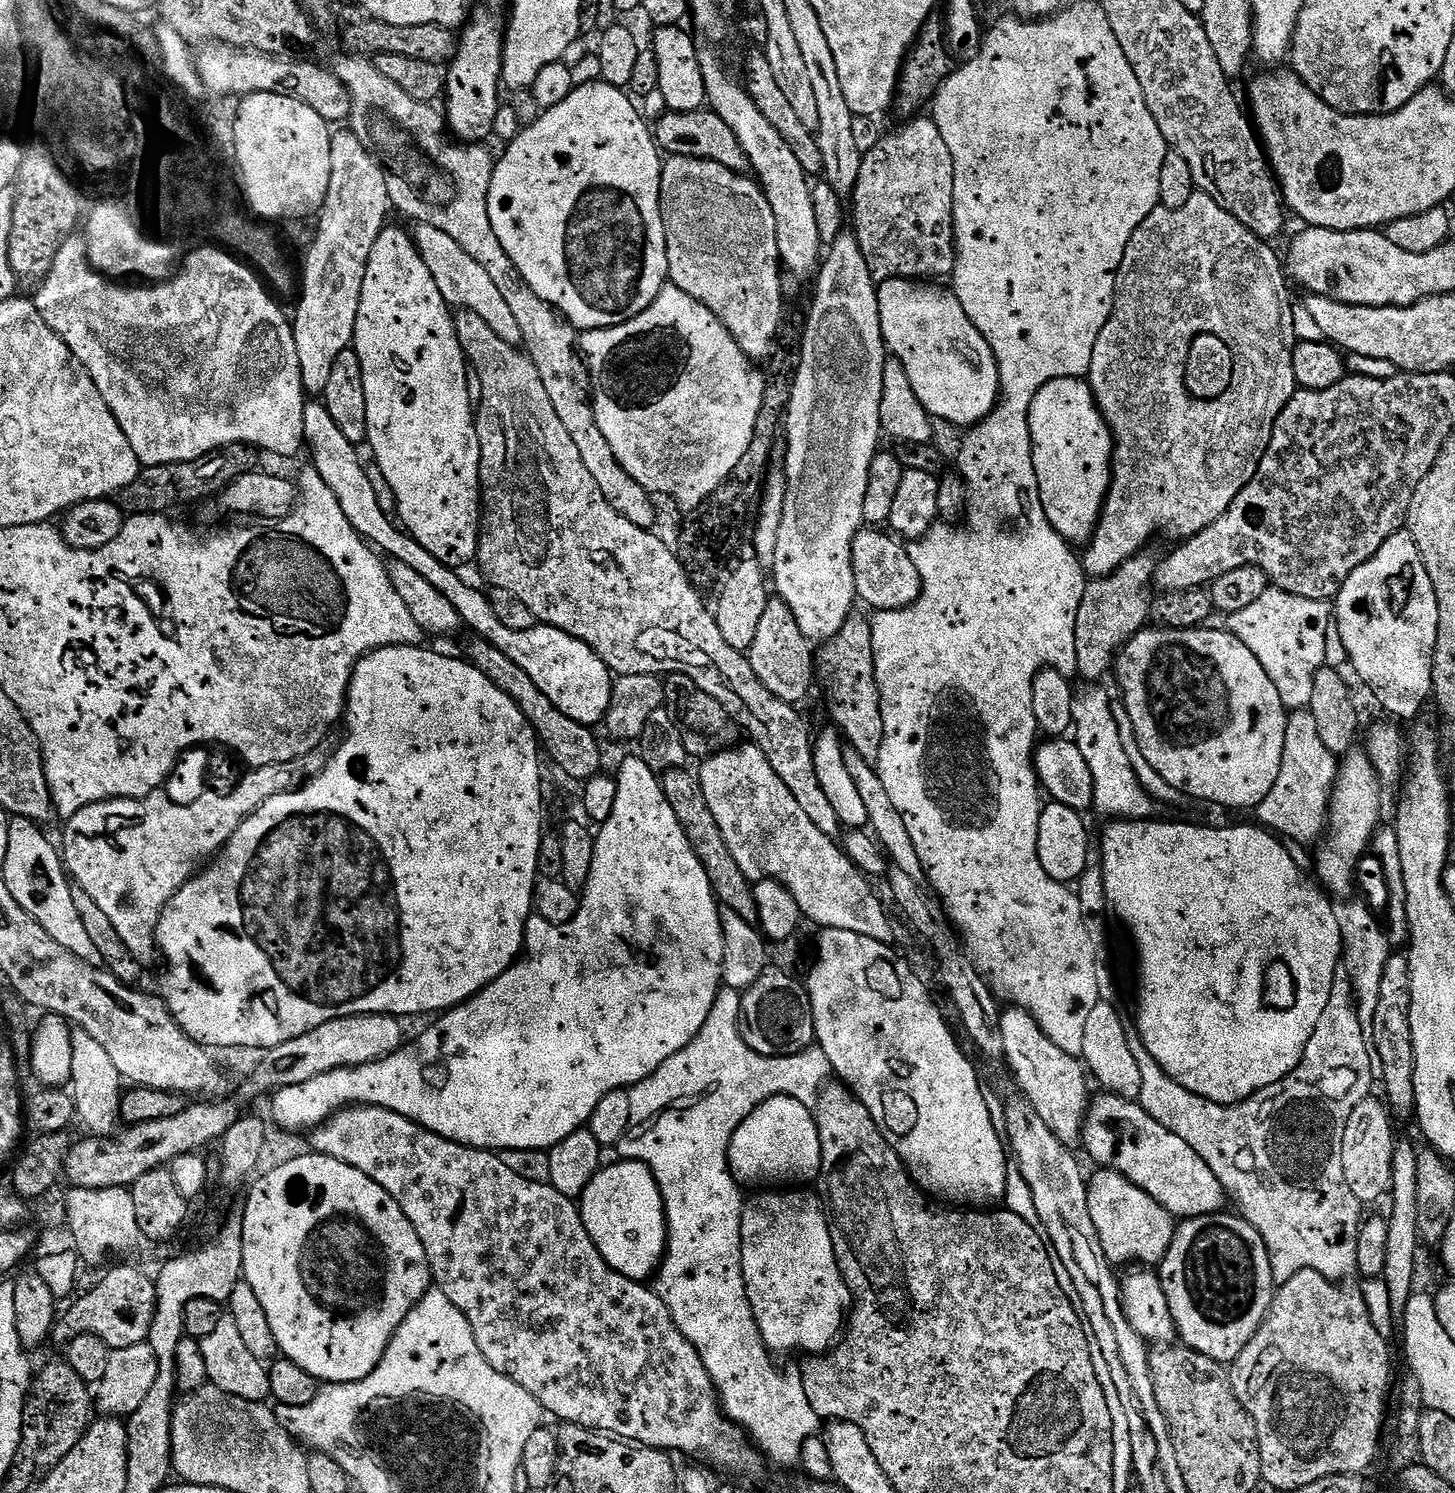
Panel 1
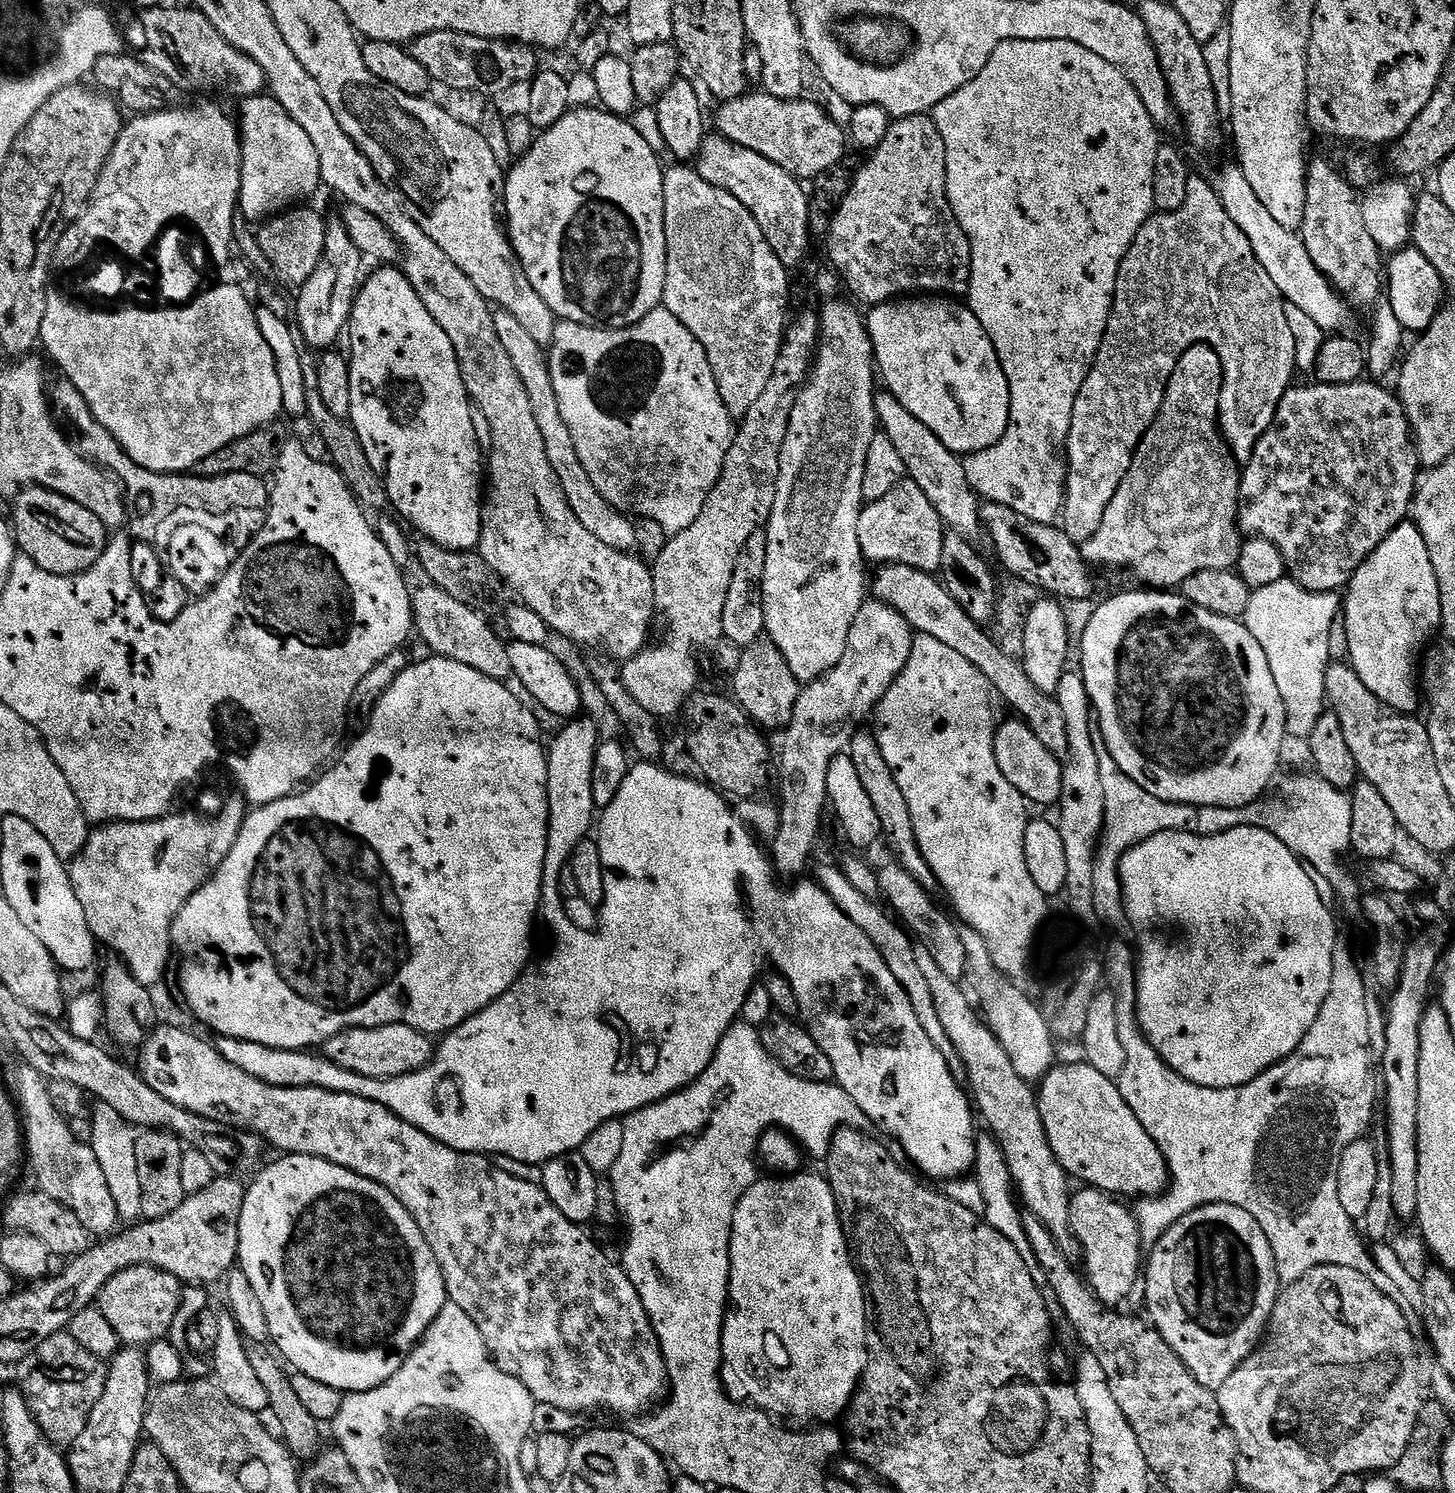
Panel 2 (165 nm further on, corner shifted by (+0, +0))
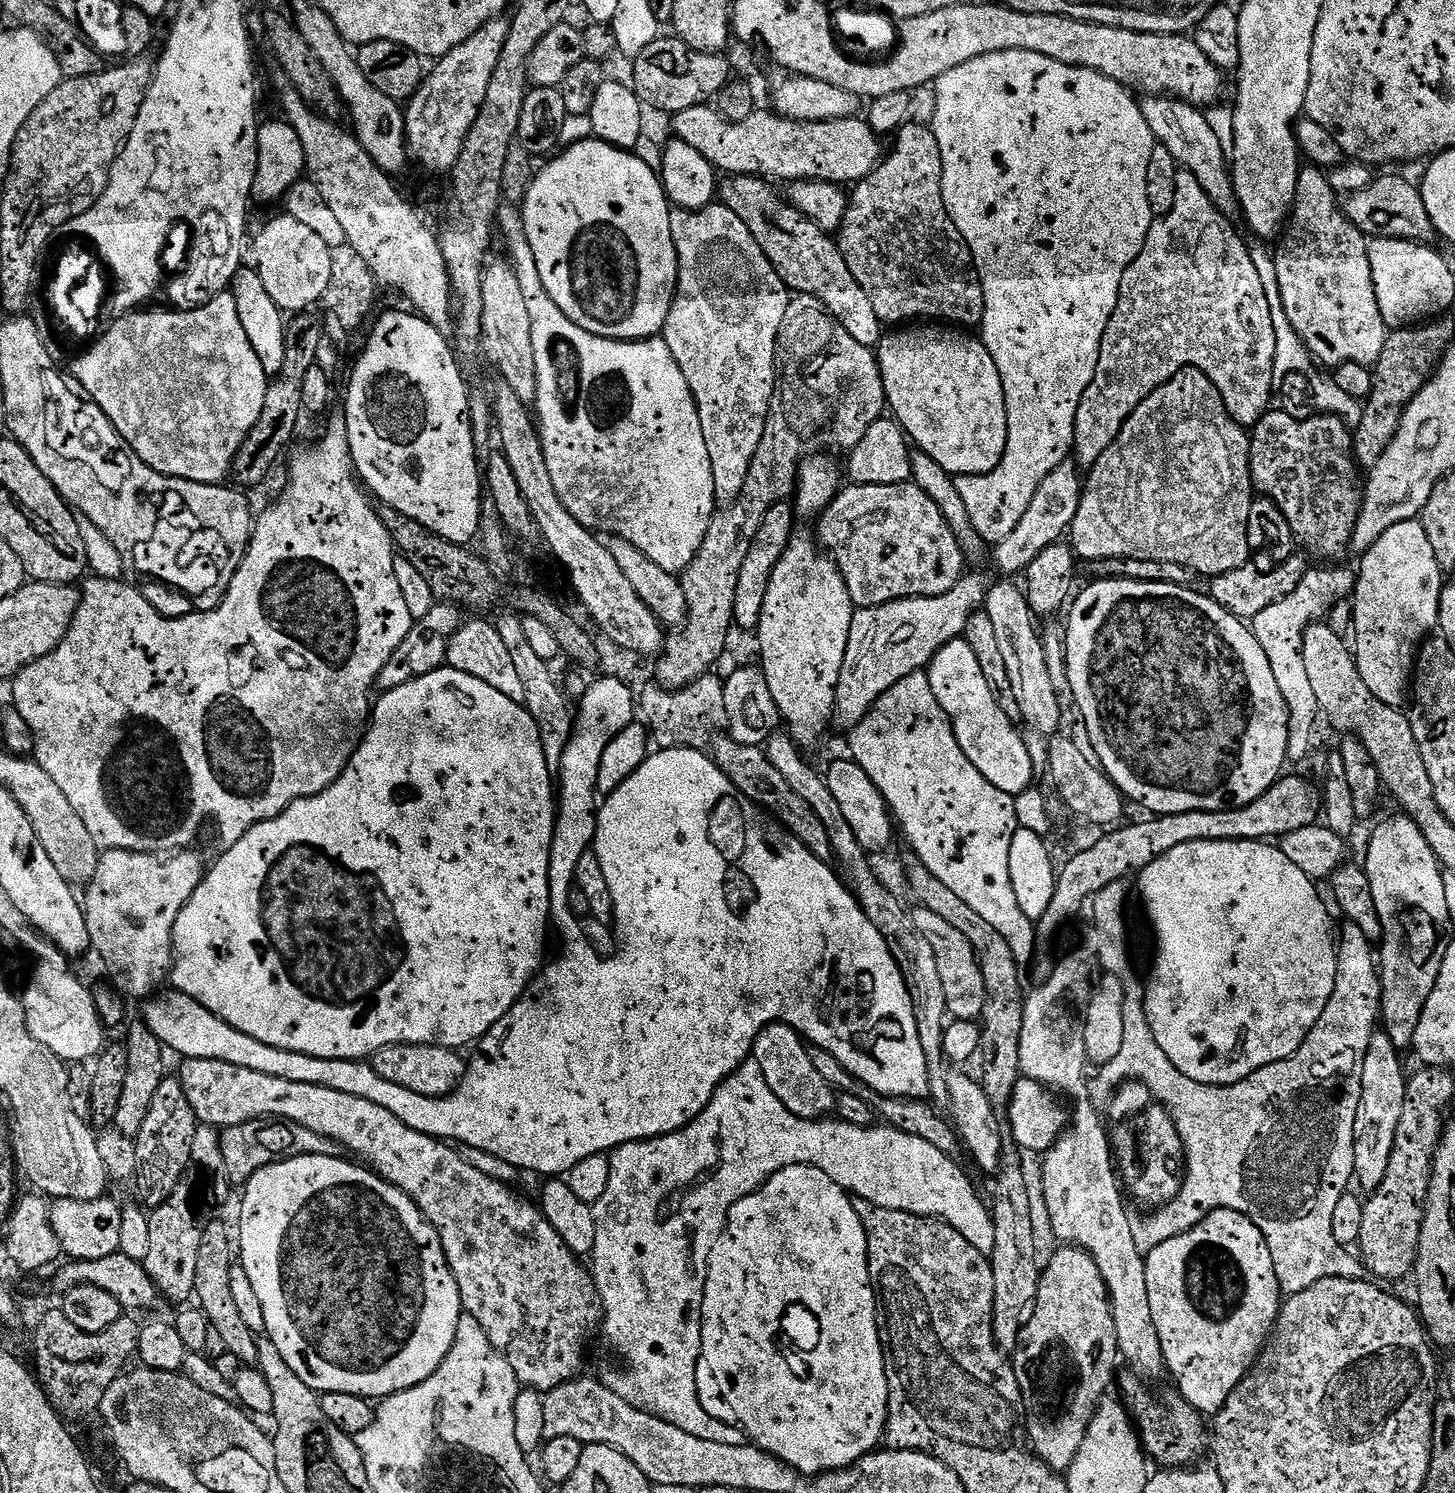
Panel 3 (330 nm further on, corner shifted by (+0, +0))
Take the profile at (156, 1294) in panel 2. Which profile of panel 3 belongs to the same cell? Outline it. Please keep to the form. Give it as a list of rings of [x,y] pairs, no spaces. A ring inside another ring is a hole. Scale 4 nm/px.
[[[185,1174],[174,1194],[162,1206],[151,1209],[150,1250],[142,1261],[145,1270],[156,1284],[159,1295],[178,1306],[187,1305],[193,1299],[198,1278],[198,1249],[202,1246],[205,1225],[200,1224],[200,1212],[196,1209],[196,1180]]]

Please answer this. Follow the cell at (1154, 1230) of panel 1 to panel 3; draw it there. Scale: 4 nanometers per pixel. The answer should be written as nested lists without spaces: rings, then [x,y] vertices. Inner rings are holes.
[[[1075,1244],[1060,1246],[1049,1258],[1048,1265],[1043,1265],[1036,1302],[1032,1308],[1033,1317],[1021,1330],[1016,1349],[1010,1356],[1020,1387],[1022,1412],[1028,1415],[1025,1420],[1023,1417],[1022,1424],[1028,1427],[1031,1451],[1053,1472],[1064,1474],[1074,1462],[1101,1400],[1109,1395],[1108,1387],[1111,1384],[1113,1387],[1117,1379],[1116,1360],[1121,1359],[1108,1287],[1087,1248]]]

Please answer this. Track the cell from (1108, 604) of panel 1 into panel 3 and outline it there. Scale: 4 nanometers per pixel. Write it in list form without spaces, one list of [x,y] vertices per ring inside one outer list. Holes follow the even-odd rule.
[[[1183,368],[1181,372],[1174,374],[1166,383],[1152,391],[1134,410],[1134,414],[1126,418],[1118,438],[1114,438],[1114,442],[1106,446],[1102,458],[1098,458],[1098,462],[1094,462],[1094,466],[1087,473],[1080,493],[1078,514],[1074,514],[1074,522],[1070,529],[1073,552],[1085,562],[1106,558],[1154,558],[1154,562],[1178,562],[1178,566],[1186,566],[1197,577],[1205,576],[1205,578],[1245,567],[1249,563],[1248,556],[1250,557],[1246,526],[1254,499],[1254,485],[1250,470],[1251,445],[1252,441],[1245,425],[1234,422],[1234,418],[1226,410],[1218,386],[1214,386],[1214,382],[1210,382],[1208,375],[1200,368]]]

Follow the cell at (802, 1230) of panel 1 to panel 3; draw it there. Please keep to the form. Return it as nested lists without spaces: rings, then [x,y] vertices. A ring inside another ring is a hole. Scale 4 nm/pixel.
[[[790,1166],[778,1174],[774,1174],[756,1192],[751,1192],[746,1198],[739,1200],[730,1210],[728,1221],[724,1227],[722,1238],[718,1246],[710,1254],[710,1262],[706,1270],[706,1290],[702,1298],[702,1350],[700,1351],[700,1361],[696,1367],[696,1385],[702,1406],[710,1418],[721,1420],[724,1424],[731,1424],[734,1428],[739,1428],[745,1437],[763,1452],[769,1452],[771,1456],[777,1456],[782,1462],[786,1462],[798,1472],[809,1476],[818,1476],[822,1472],[830,1472],[838,1468],[848,1468],[851,1464],[856,1464],[870,1452],[875,1452],[881,1447],[886,1436],[888,1427],[888,1379],[886,1378],[886,1362],[884,1361],[884,1347],[880,1345],[880,1320],[878,1319],[878,1293],[872,1286],[872,1275],[868,1269],[868,1239],[866,1230],[856,1213],[856,1206],[853,1197],[844,1191],[838,1182],[833,1182],[822,1170],[814,1166]]]

